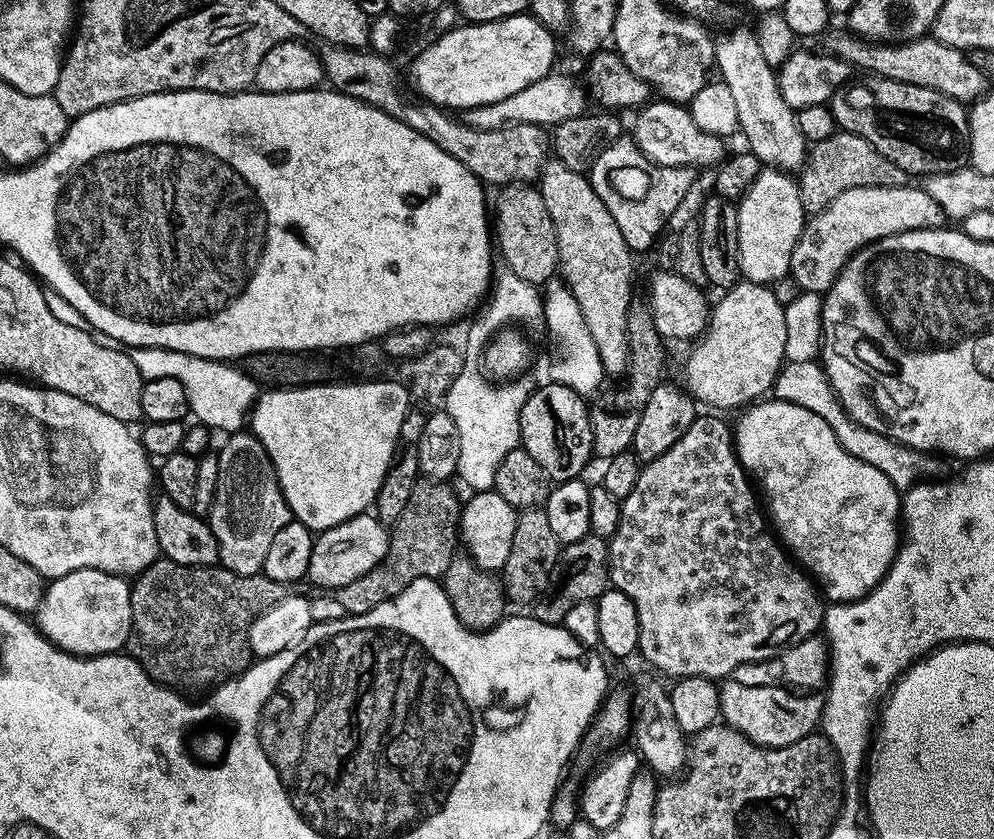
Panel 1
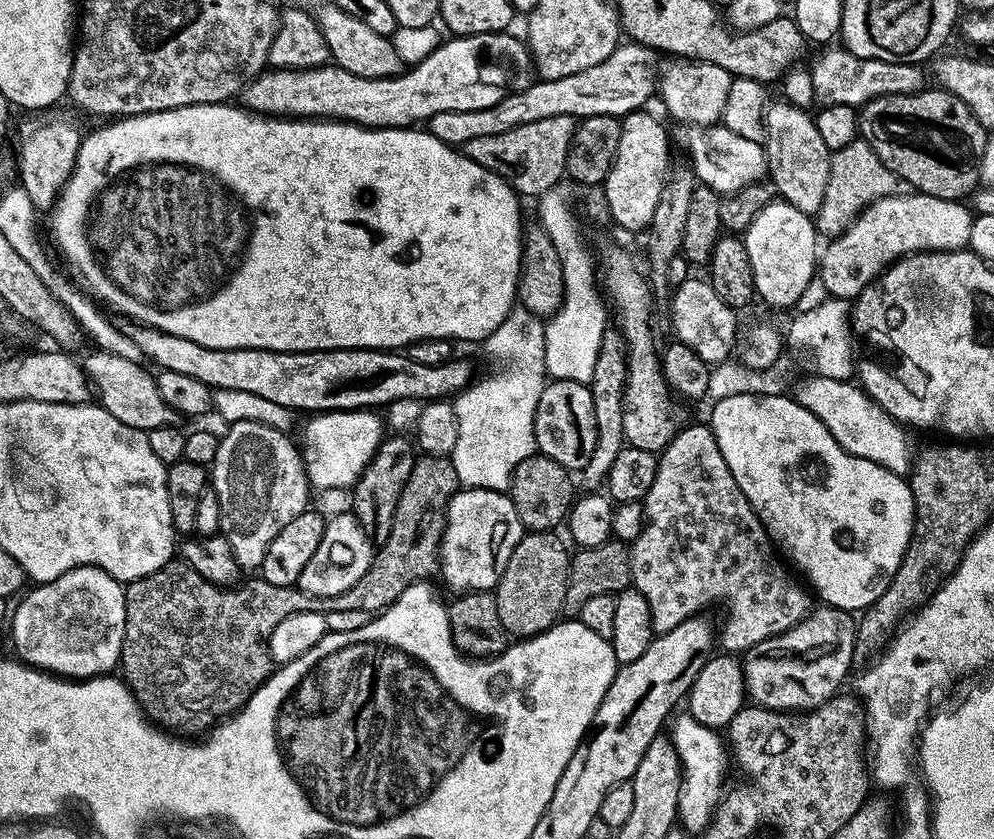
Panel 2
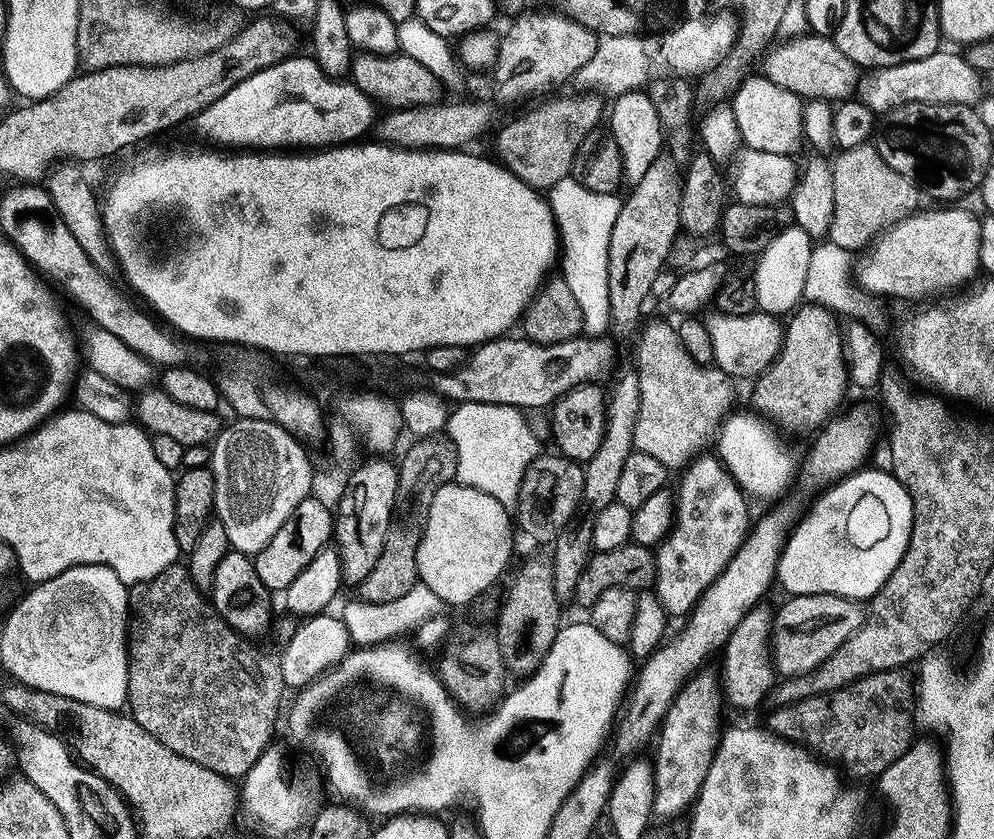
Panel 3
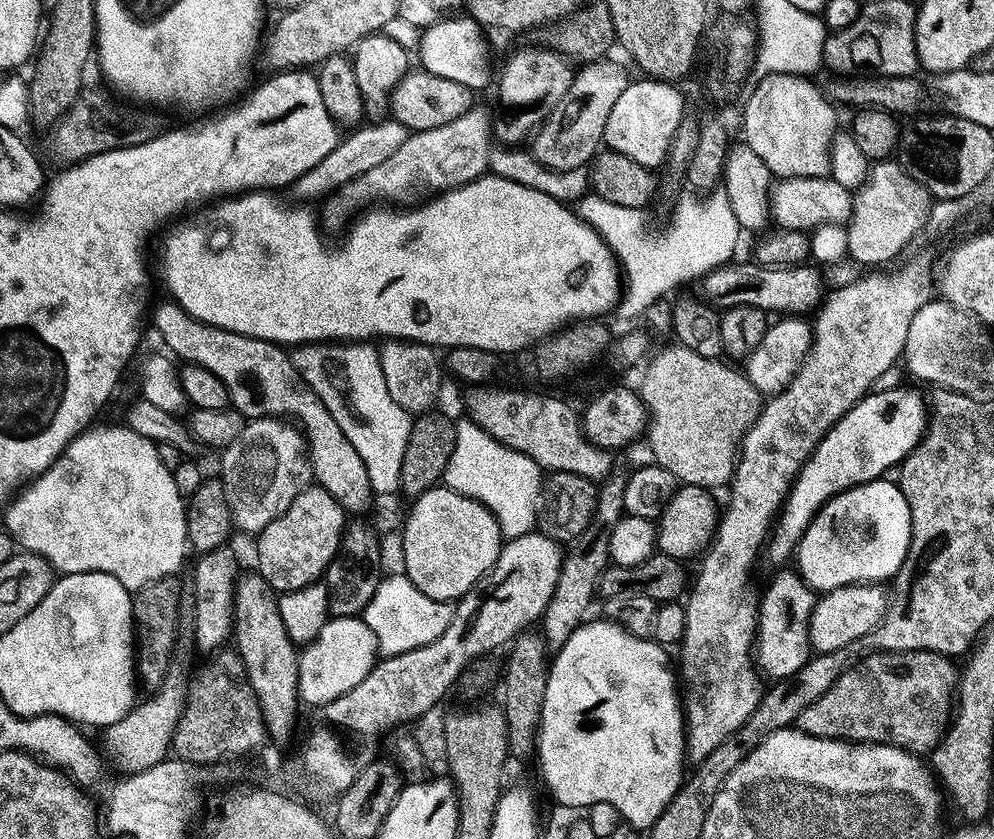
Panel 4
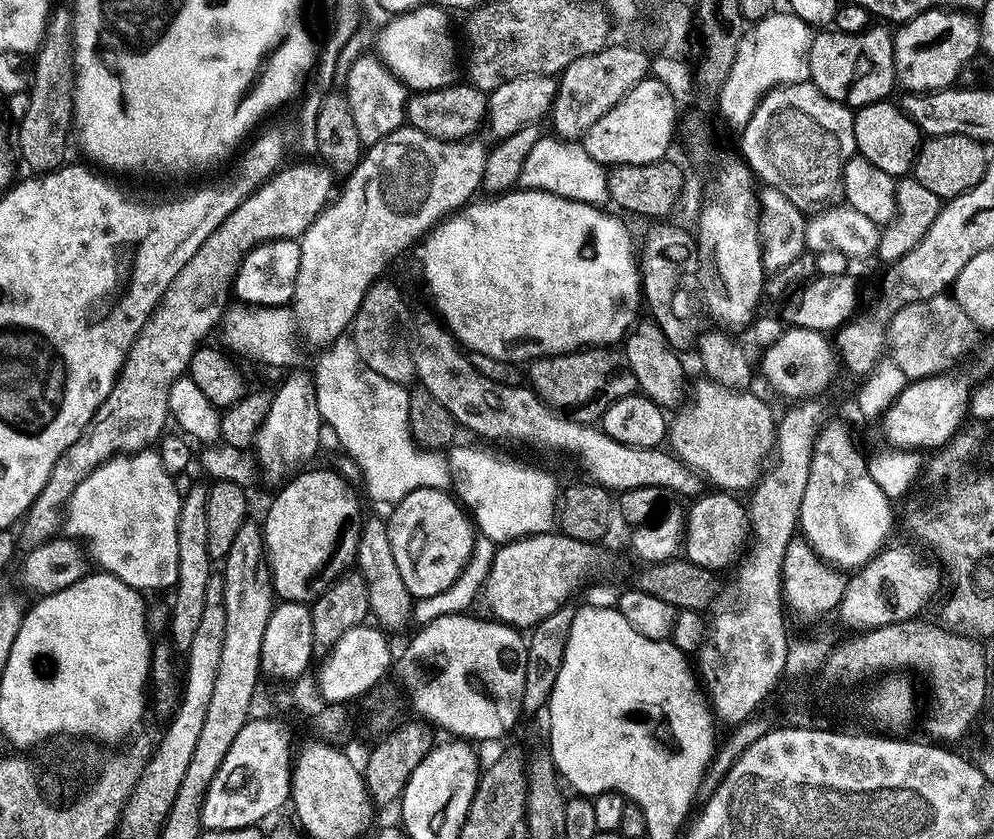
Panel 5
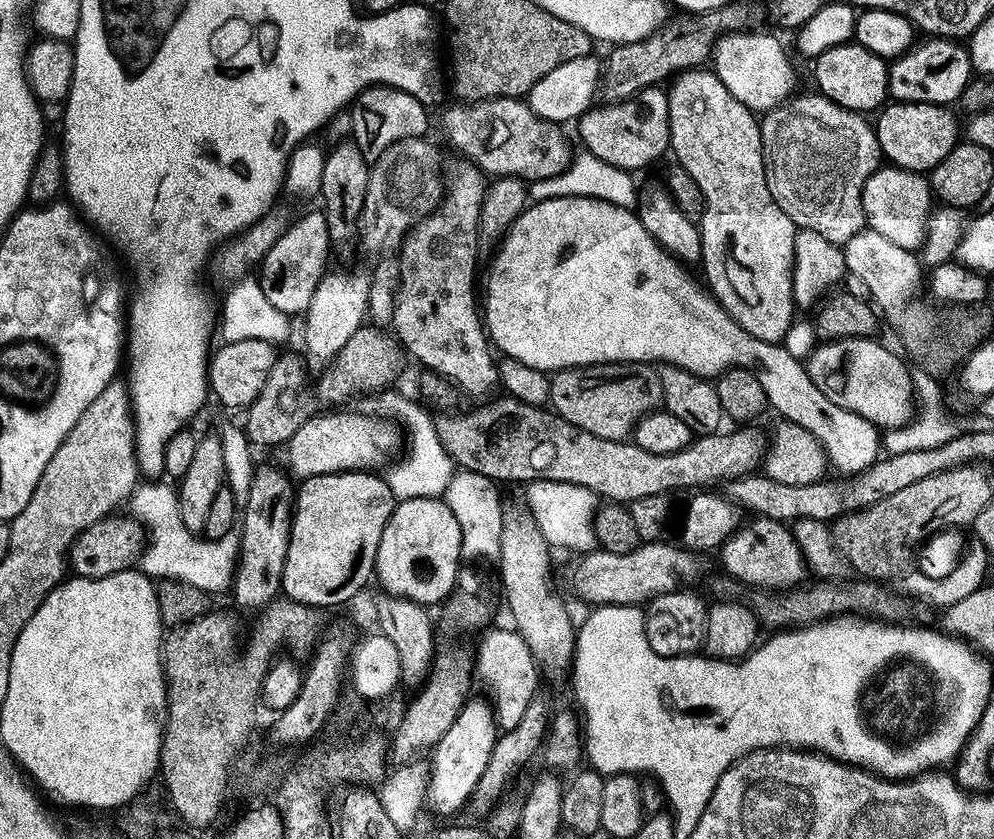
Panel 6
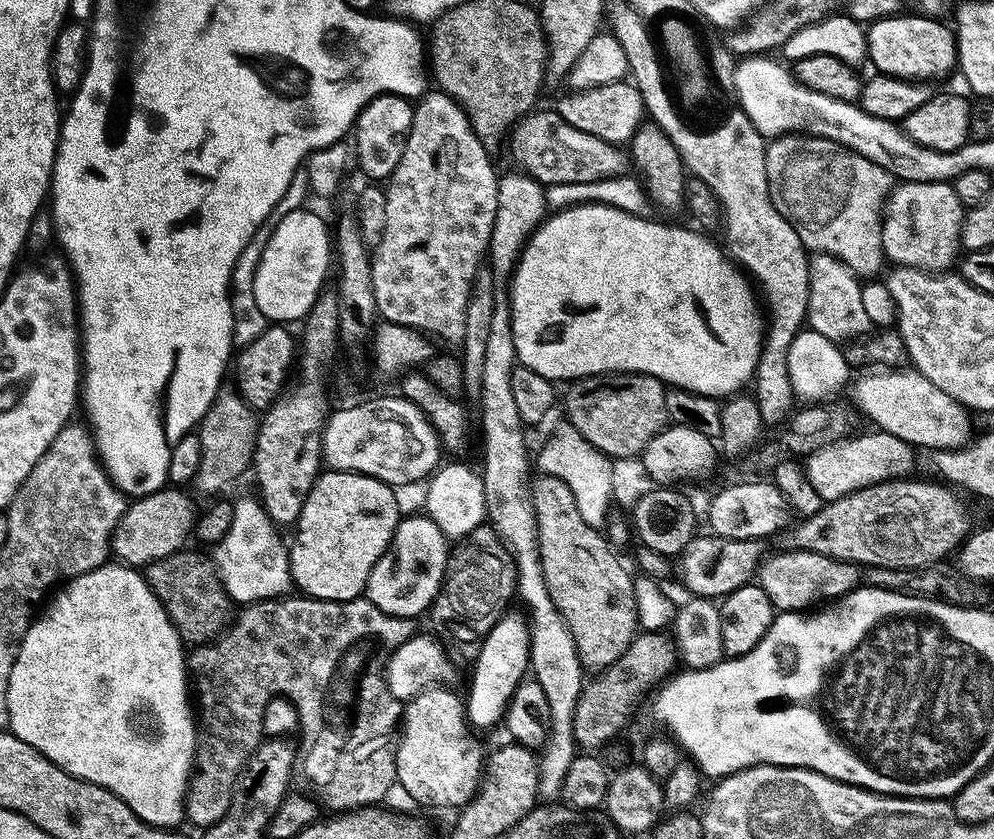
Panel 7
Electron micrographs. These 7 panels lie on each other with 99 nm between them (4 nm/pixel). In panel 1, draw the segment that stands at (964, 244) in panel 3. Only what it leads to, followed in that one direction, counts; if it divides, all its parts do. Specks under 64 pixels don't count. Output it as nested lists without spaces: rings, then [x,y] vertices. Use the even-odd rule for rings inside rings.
[[[862,186],[838,194],[821,212],[805,223],[792,251],[790,275],[805,292],[823,294],[832,287],[844,265],[856,253],[875,244],[877,240],[899,232],[913,232],[919,228],[939,228],[946,215],[923,188],[913,186]]]

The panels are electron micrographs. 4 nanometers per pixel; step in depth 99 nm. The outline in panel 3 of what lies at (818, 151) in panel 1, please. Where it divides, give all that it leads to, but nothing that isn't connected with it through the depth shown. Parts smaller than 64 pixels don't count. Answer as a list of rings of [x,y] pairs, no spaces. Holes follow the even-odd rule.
[[[875,143],[846,148],[839,155],[837,160],[831,161],[834,218],[827,239],[850,254],[856,254],[867,249],[881,232],[917,211],[921,207],[922,193],[910,178],[902,178],[898,170],[886,166]]]

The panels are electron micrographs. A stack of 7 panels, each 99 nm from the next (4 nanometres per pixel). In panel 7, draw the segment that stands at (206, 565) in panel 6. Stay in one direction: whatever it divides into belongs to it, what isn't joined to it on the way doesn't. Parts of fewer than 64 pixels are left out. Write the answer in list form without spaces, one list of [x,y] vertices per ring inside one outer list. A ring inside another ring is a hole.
[[[253,493],[244,494],[233,501],[232,509],[234,519],[229,533],[210,550],[210,559],[216,568],[216,575],[223,583],[228,596],[243,606],[287,595],[294,584],[290,550],[285,540],[283,542],[274,532],[276,526],[266,514],[262,502]]]

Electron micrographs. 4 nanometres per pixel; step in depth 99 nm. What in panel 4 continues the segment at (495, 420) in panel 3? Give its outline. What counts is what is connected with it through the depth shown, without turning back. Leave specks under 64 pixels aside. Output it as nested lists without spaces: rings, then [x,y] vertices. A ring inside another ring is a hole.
[[[461,419],[456,425],[454,454],[444,471],[443,483],[458,494],[486,505],[498,522],[501,537],[513,540],[536,528],[536,505],[540,503],[542,469],[526,454],[507,448],[486,434],[471,419]]]

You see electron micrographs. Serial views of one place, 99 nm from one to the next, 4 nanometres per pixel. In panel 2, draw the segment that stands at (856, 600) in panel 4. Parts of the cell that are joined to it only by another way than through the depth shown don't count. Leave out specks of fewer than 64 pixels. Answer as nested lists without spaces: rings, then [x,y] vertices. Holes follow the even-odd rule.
[[[820,606],[820,609],[809,611],[808,615],[803,620],[798,621],[793,628],[786,630],[781,636],[771,636],[768,640],[758,642],[755,646],[748,649],[742,656],[742,667],[744,670],[744,690],[747,699],[753,705],[761,708],[769,708],[772,712],[786,712],[789,714],[799,714],[801,712],[811,712],[812,709],[822,706],[827,700],[832,699],[841,691],[840,683],[848,676],[848,666],[852,658],[852,648],[854,652],[854,645],[856,644],[856,624],[853,617],[849,613],[843,612],[840,608],[830,608],[827,606]]]

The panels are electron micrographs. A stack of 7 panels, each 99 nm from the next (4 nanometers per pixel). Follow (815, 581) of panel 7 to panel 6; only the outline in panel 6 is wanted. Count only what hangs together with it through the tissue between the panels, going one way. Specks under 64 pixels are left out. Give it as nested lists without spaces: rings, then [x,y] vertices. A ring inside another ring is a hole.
[[[766,516],[752,519],[754,520],[749,524],[747,521],[743,527],[733,532],[719,549],[718,555],[724,563],[723,571],[739,580],[741,585],[751,586],[753,589],[791,590],[803,585],[806,563],[792,537],[791,527]]]

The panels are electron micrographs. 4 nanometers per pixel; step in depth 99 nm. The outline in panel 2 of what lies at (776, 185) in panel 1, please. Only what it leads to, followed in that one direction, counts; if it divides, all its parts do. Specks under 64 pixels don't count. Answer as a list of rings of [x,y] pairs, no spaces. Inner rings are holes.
[[[777,198],[764,208],[755,209],[752,220],[742,233],[742,239],[750,258],[755,295],[776,308],[796,304],[814,280],[818,233],[813,217]]]

